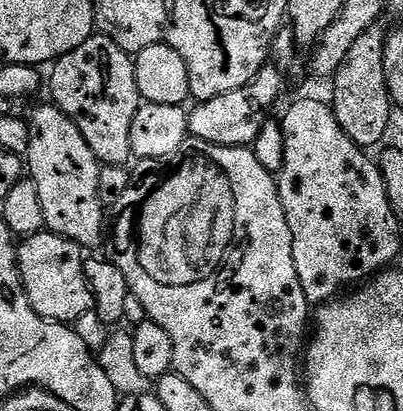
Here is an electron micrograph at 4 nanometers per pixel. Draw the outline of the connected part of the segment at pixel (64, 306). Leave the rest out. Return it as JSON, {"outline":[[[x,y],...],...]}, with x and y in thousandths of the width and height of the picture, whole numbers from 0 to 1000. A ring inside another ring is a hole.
{"outline":[[[117,560],[47,586],[40,645],[50,650],[50,681],[74,745],[104,776],[176,791],[206,759],[231,757],[228,706],[208,664],[213,623],[199,613],[201,596]]]}

